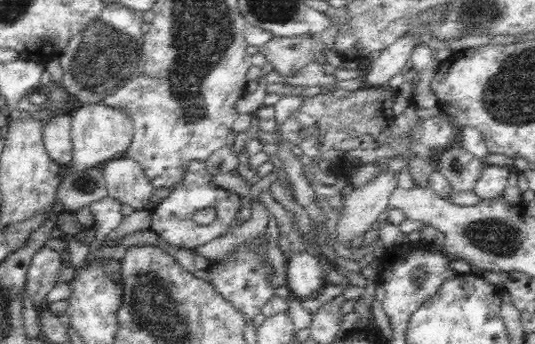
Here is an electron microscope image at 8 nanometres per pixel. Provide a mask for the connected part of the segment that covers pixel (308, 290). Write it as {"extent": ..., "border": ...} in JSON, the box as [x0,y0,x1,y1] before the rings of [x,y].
{"extent":[286,249,326,298],"border":[[[310,249],[293,255],[287,265],[286,275],[287,286],[298,298],[316,295],[326,283],[321,261]]]}

